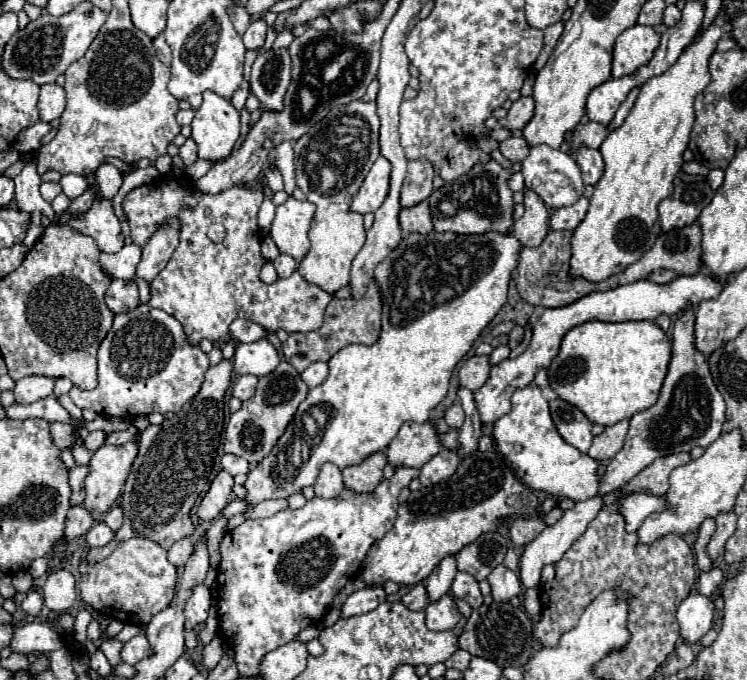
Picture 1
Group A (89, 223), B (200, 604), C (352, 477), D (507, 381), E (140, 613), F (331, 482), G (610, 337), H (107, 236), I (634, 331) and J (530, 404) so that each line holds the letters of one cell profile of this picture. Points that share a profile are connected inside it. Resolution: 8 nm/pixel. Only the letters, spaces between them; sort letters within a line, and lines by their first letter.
A H
B
C
D
E
F
G I
J

